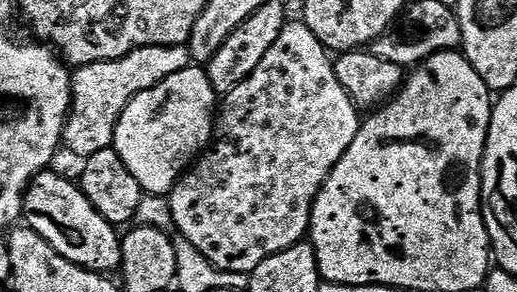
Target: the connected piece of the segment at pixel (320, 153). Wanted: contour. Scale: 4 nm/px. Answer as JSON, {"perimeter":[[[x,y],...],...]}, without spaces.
{"perimeter":[[[290,21],[283,28],[283,32],[279,36],[279,40],[275,40],[275,44],[271,46],[267,52],[267,56],[263,58],[259,64],[259,68],[249,77],[253,81],[253,86],[275,86],[279,92],[279,100],[277,104],[277,114],[279,114],[279,146],[271,146],[271,180],[263,180],[263,202],[257,202],[257,196],[253,196],[253,202],[197,202],[197,186],[203,184],[205,180],[205,172],[209,172],[209,168],[198,168],[203,166],[203,162],[195,166],[192,170],[192,177],[184,182],[180,190],[172,190],[168,195],[169,210],[173,213],[173,222],[177,225],[176,233],[180,237],[185,238],[194,246],[199,253],[208,260],[217,270],[222,270],[225,274],[240,276],[240,274],[252,275],[254,272],[260,271],[264,267],[265,261],[271,256],[275,256],[279,252],[283,252],[287,248],[298,245],[309,233],[309,221],[313,215],[313,201],[317,198],[317,193],[320,192],[325,181],[329,178],[329,173],[333,171],[339,164],[339,160],[347,152],[347,148],[351,148],[351,144],[355,140],[355,136],[361,132],[362,119],[357,118],[359,115],[359,107],[351,100],[351,96],[347,96],[347,92],[343,88],[343,84],[339,84],[339,76],[335,69],[334,59],[331,57],[330,51],[325,49],[325,45],[321,43],[311,32],[311,28],[306,26],[304,21]]]}

